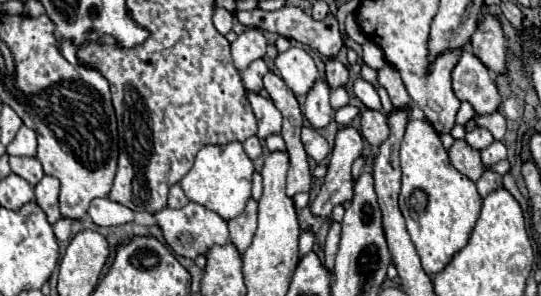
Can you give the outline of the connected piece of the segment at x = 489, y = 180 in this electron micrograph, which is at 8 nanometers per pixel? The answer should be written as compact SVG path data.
M486 170L486 172L482 174L482 178L476 182L476 186L478 186L480 196L486 198L486 194L490 194L492 190L496 190L496 188L502 186L502 176L496 174L496 172L492 172L492 170Z

